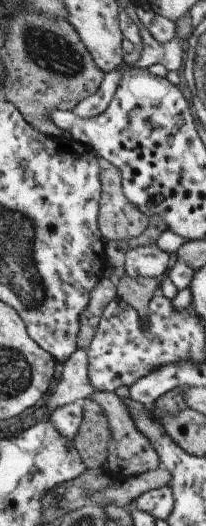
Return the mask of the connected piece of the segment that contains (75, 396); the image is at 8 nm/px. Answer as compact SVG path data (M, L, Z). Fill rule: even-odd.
M76 349L64 362L63 369L57 390L47 402L46 414L49 416L59 407L83 401L96 390L89 383L88 353L85 349Z

